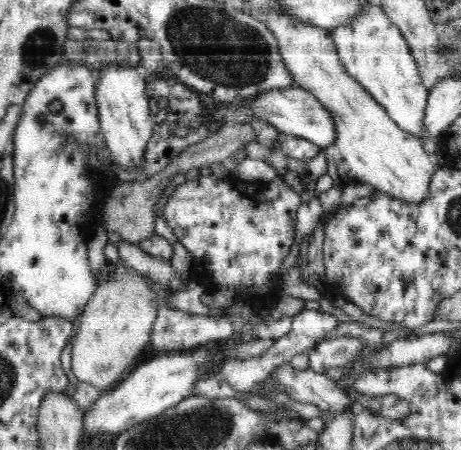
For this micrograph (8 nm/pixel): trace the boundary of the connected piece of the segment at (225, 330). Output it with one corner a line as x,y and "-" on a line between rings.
161,306
152,326
150,343
156,351
164,350
173,353
183,349
195,350
200,344
207,344
209,341
223,342
230,338
233,333
239,333
234,330
234,325
229,317
230,312
224,312
218,316
198,316
179,309

